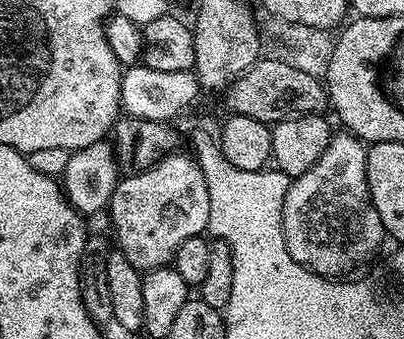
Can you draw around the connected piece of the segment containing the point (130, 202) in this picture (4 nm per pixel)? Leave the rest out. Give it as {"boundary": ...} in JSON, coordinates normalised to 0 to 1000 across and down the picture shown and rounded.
{"boundary":[[[438,442],[423,460],[403,460],[376,496],[359,507],[339,507],[334,519],[307,519],[287,546],[277,575],[272,628],[275,681],[285,690],[292,737],[322,761],[322,785],[361,805],[376,791],[403,791],[423,782],[431,749],[460,702],[498,693],[512,676],[520,643],[520,572],[510,549],[510,525],[493,484],[473,457],[453,460],[453,445]]]}

